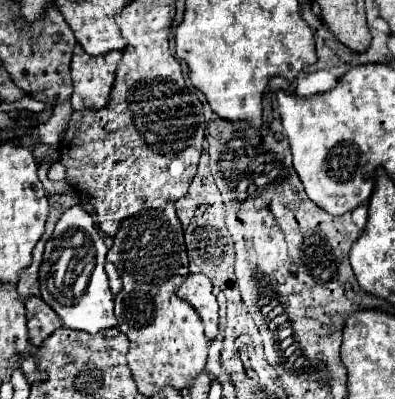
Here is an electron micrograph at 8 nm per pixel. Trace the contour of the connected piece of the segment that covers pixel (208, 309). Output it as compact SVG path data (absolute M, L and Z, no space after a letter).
M188 275L182 287L178 289L178 297L186 299L204 323L206 337L216 337L218 331L218 303L212 293L212 281L206 275Z

